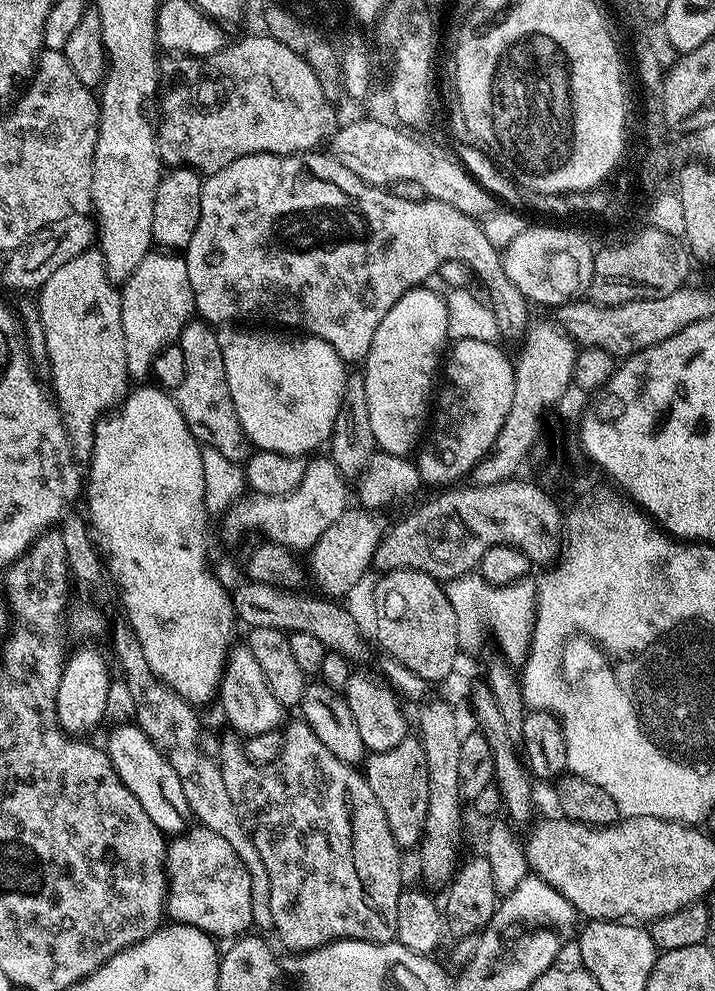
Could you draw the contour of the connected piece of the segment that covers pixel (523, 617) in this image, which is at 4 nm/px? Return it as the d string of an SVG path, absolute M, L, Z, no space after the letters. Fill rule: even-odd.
M475 571L447 581L443 589L446 598L450 598L450 607L458 622L461 653L476 653L491 634L509 665L514 664L518 668L526 662L532 644L532 627L536 622L538 584L535 579L525 578L511 585L490 584L479 571Z

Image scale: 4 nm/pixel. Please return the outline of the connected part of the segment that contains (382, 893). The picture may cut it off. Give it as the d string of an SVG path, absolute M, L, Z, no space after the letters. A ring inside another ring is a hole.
M303 718L295 719L289 719L283 729L284 749L274 762L250 766L241 737L236 734L221 743L218 757L230 800L247 825L270 878L272 928L292 954L314 952L335 940L391 944L396 940L396 903L402 891L402 850L394 842L394 834L390 834L382 802L374 798L363 771L330 754L308 723Z

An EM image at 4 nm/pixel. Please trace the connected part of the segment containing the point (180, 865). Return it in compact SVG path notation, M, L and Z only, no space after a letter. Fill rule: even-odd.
M201 826L192 827L173 835L166 848L167 919L189 924L213 938L239 938L253 927L249 875L221 835Z

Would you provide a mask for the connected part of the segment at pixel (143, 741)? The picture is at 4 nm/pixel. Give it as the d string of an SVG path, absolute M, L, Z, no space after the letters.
M135 723L115 727L112 732L106 743L106 751L118 778L122 778L130 794L142 802L142 810L150 814L150 822L154 822L154 826L158 826L165 834L179 833L189 823L190 813L179 776L171 768L171 763Z

